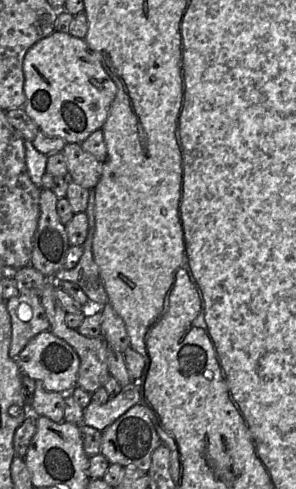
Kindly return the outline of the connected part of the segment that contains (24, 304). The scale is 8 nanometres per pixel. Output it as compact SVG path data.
M20 293L8 299L6 307L11 320L9 356L17 360L33 337L50 330L50 323L38 295Z

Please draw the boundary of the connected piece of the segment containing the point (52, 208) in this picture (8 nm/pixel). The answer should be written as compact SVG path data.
M41 188L40 215L30 260L31 266L51 280L60 270L65 269L70 247L65 225L57 213L57 200L51 189Z

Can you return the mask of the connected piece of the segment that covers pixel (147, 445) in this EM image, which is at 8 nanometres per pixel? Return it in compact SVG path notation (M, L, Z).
M144 404L132 406L101 432L100 452L110 464L120 464L123 467L135 466L145 472L149 471L153 452L162 443L153 423L152 414Z

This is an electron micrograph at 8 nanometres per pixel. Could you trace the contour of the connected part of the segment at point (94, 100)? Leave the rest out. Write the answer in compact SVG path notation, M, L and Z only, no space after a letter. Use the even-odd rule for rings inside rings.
M52 32L27 50L23 60L23 73L23 109L43 133L62 138L66 143L81 143L92 132L102 128L116 96L117 87L103 69L98 53L89 47L84 38L69 33Z

